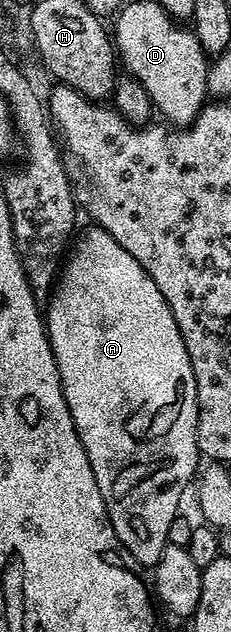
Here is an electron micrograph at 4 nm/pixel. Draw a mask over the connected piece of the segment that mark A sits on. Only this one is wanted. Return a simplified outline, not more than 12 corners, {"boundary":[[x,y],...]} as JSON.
{"boundary":[[109,232],[45,306],[117,540],[161,560],[201,466],[161,292]]}

